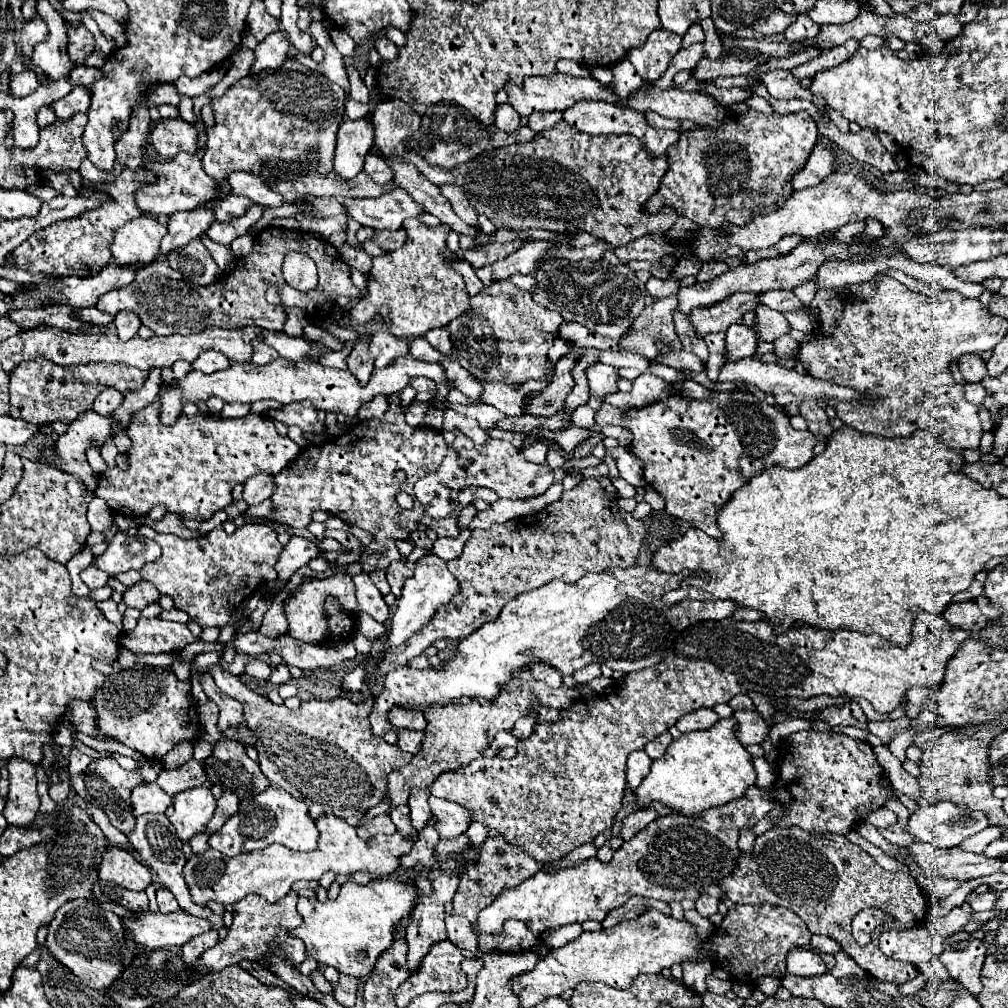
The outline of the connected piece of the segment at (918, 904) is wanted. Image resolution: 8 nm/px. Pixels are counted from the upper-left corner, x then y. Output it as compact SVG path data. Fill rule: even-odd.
M774 827L756 837L752 853L742 853L736 873L730 873L730 877L720 881L718 887L724 897L734 903L756 905L768 901L790 909L806 921L812 933L836 939L842 951L878 981L902 985L918 975L914 965L886 957L878 949L878 937L886 929L910 929L922 925L926 921L930 901L922 895L918 883L908 871L894 873L882 869L864 849L850 843L844 835L808 833L796 827ZM866 907L878 907L894 921L876 927L870 943L858 949L850 923L854 915Z

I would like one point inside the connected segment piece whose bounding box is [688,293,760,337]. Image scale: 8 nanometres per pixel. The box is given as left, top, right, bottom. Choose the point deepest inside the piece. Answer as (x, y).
(716, 318)

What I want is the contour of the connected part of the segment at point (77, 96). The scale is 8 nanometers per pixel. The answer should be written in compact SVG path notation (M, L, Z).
M76 85L64 99L52 103L50 107L58 115L58 119L68 119L76 113L86 113L90 105L90 89Z

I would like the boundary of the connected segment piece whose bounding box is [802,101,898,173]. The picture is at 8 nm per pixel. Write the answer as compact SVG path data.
M802 101L802 109L806 109L816 119L816 125L818 125L818 131L822 137L834 141L838 147L842 147L844 151L854 155L858 161L868 163L868 165L880 169L882 173L898 171L898 163L894 161L894 155L884 149L884 145L880 143L880 139L874 131L862 129L856 135L842 133L828 117L824 117L820 111L816 111L816 105L812 101Z

